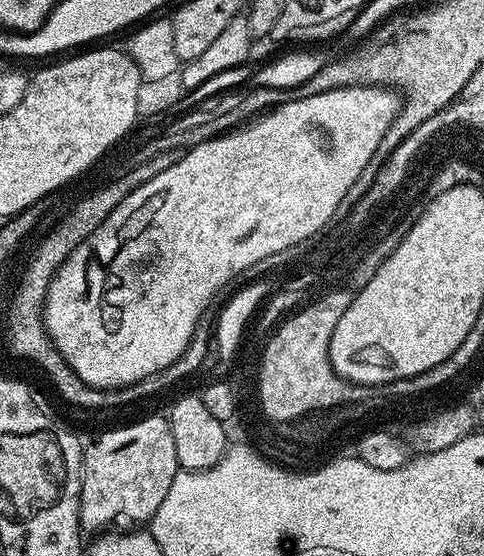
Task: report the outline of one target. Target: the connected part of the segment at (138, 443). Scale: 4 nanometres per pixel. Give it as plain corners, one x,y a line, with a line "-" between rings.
164,416
145,417
134,425
122,429
109,429
101,433
90,445
86,444
81,459
81,528
86,534
110,528
112,521
152,522
159,503
171,487
171,479
179,472
175,455
175,439
171,439
171,427

